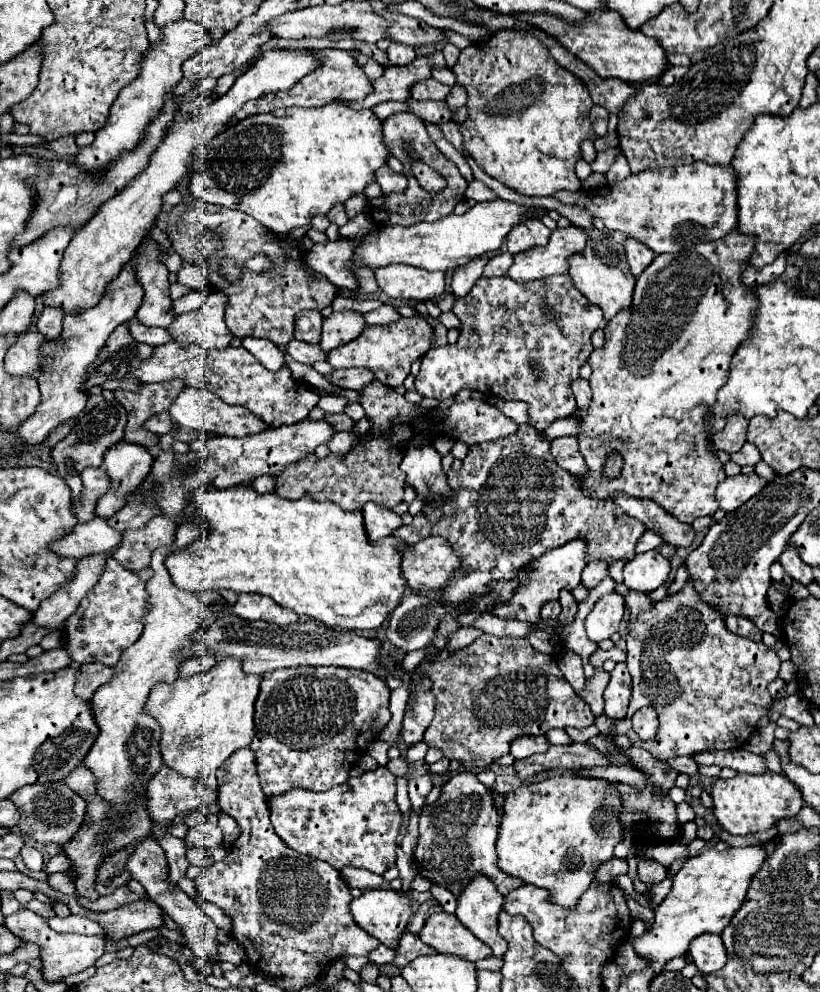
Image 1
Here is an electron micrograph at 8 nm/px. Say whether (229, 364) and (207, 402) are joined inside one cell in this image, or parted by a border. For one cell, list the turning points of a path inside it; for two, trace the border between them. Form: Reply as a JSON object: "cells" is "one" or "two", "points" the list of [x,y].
{"cells":"two","points":[[187,387],[213,392],[226,404],[245,406],[252,414],[261,418],[261,421],[267,422],[271,429]]}

